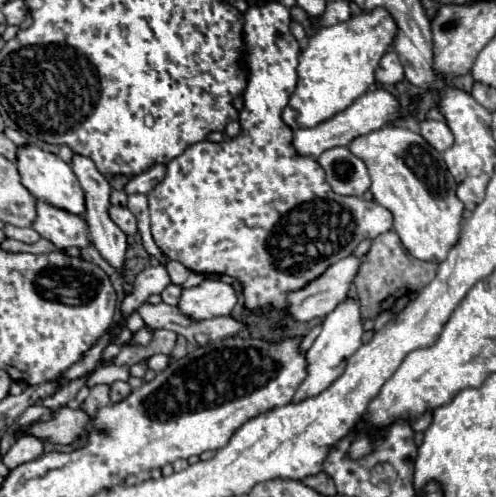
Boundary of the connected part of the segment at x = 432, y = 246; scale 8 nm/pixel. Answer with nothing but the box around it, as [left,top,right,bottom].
[350,126,464,264]

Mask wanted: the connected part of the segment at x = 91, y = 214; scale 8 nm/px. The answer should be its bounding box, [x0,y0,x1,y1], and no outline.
[72,154,126,272]

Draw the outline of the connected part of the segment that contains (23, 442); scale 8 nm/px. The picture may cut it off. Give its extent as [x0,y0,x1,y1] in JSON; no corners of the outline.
[2,436,44,470]

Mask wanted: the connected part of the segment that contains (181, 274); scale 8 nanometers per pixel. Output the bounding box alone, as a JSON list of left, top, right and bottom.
[166,260,188,284]

